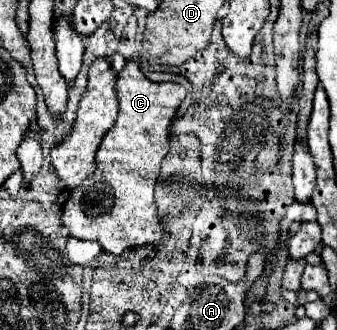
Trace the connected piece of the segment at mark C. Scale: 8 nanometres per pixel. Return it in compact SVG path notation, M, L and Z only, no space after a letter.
M129 61L117 77L117 97L119 97L119 117L115 127L105 135L97 151L97 169L87 177L63 205L63 223L69 235L75 239L99 241L107 253L121 255L125 249L159 243L163 239L163 221L157 213L153 189L159 177L161 161L169 153L169 127L171 121L185 99L185 87L179 83L153 83L149 81L135 61Z

